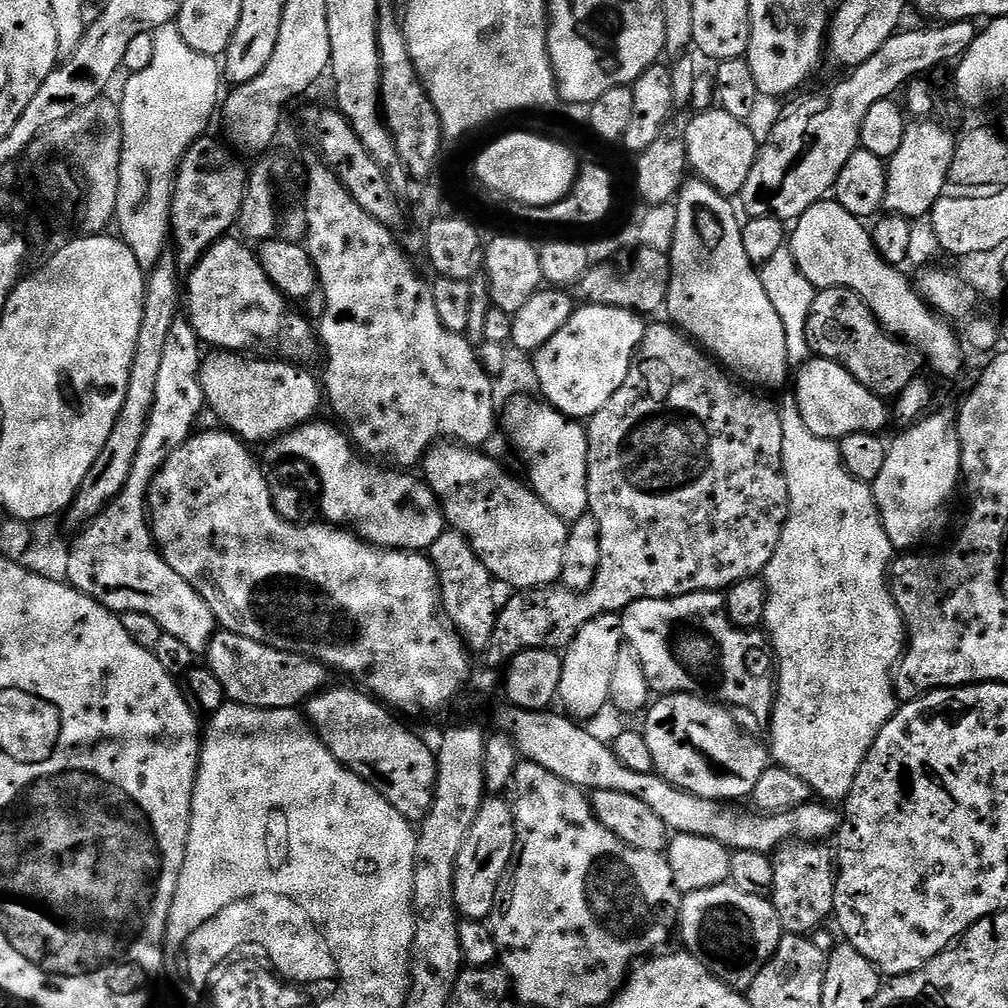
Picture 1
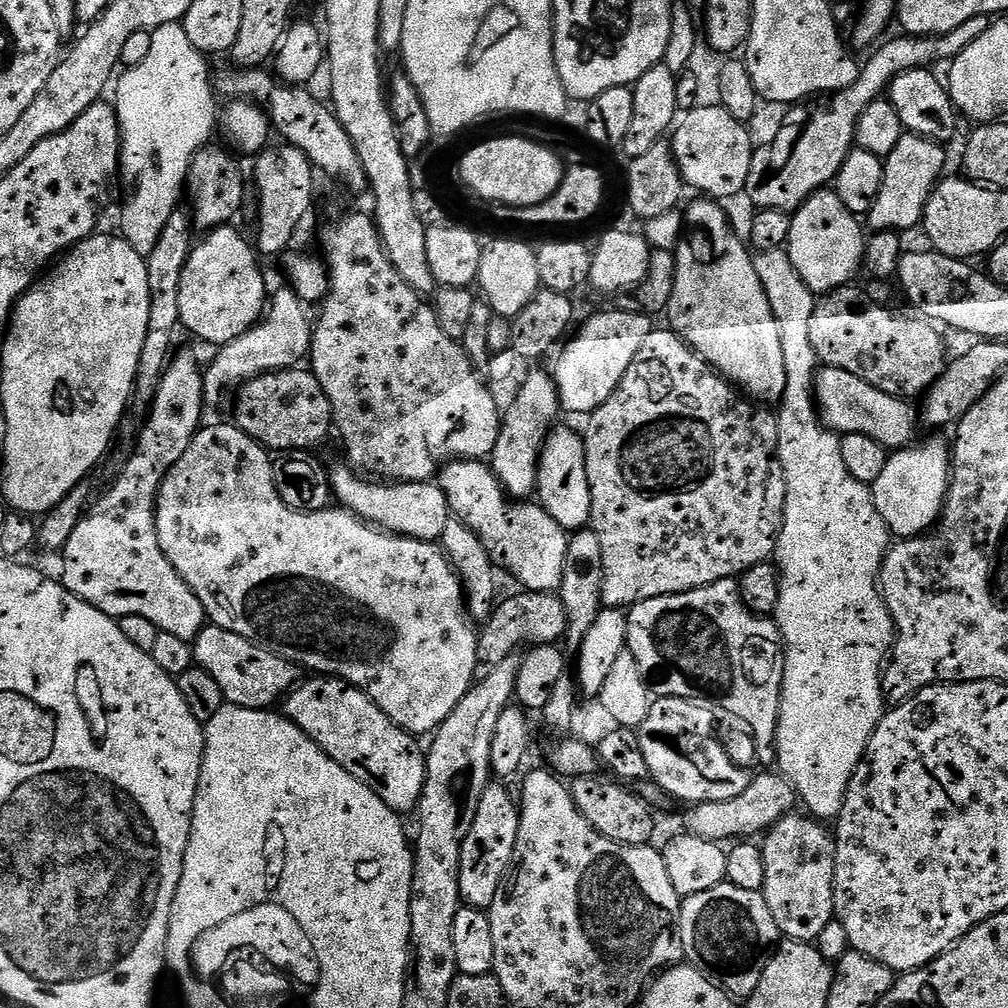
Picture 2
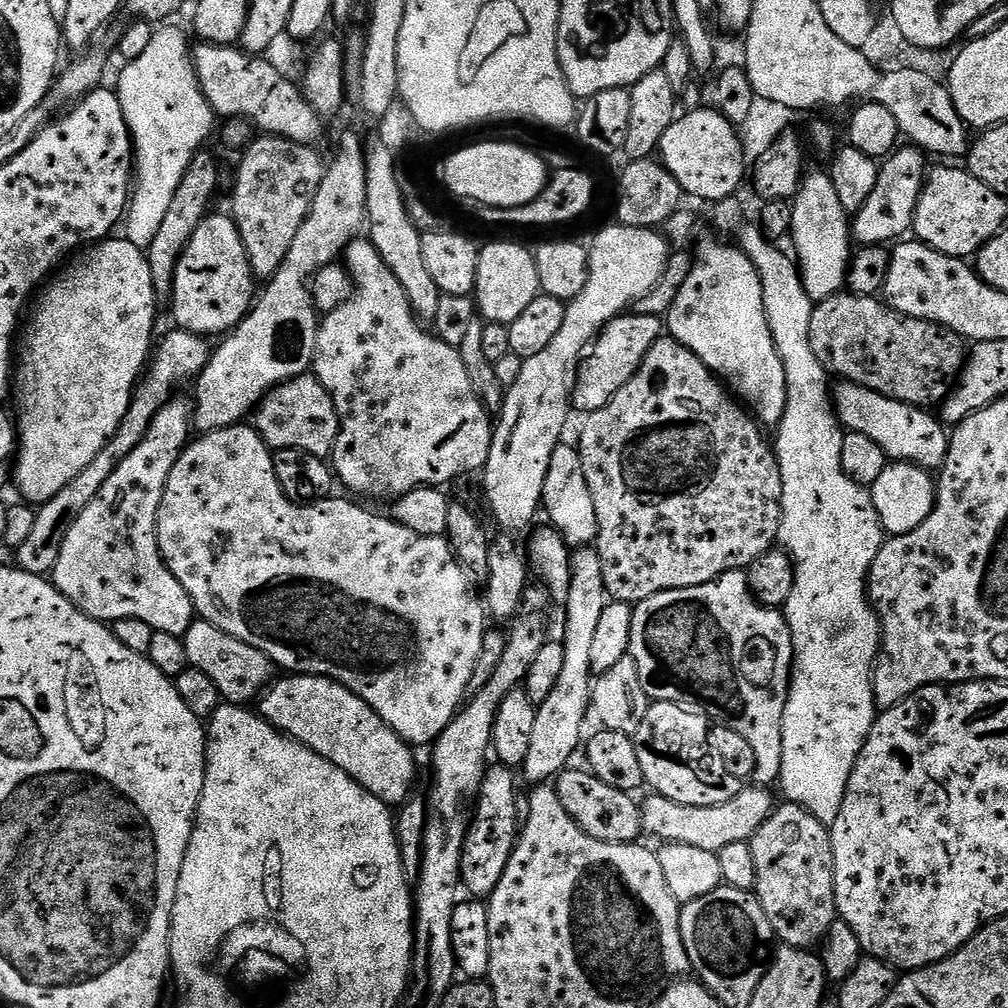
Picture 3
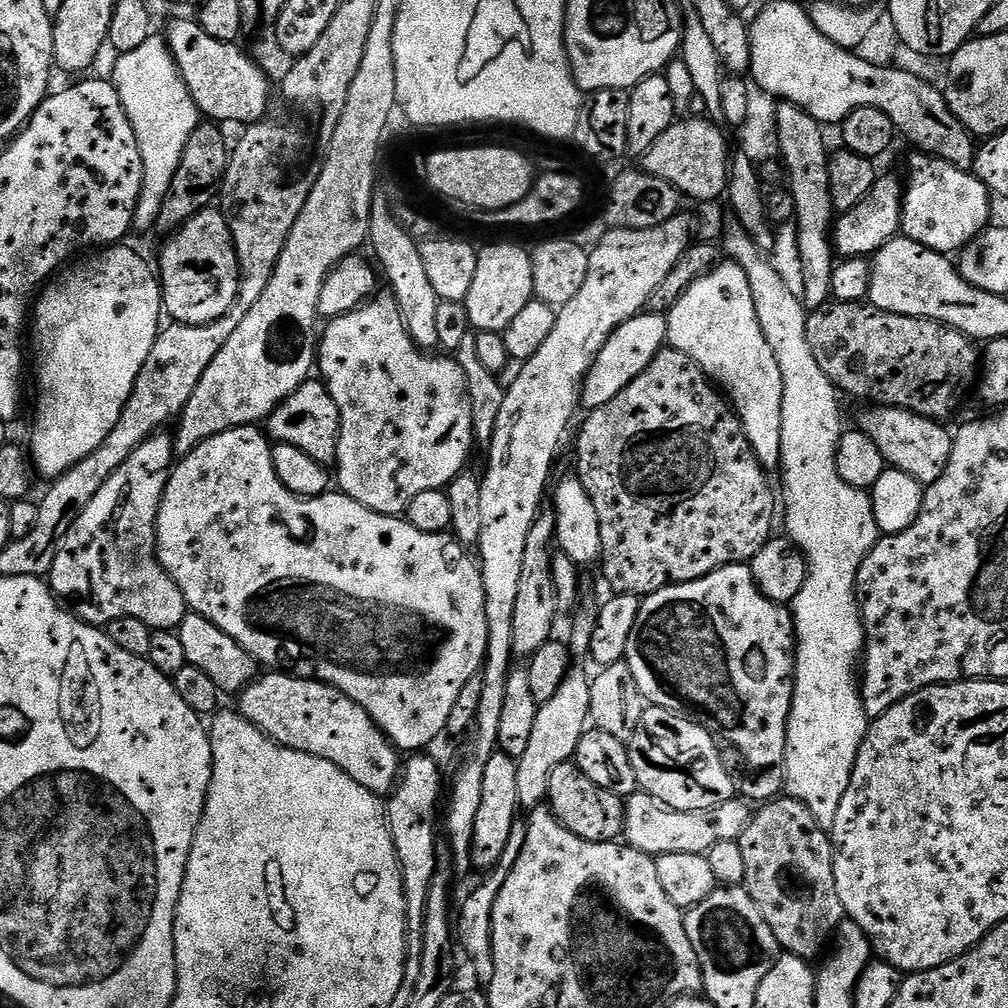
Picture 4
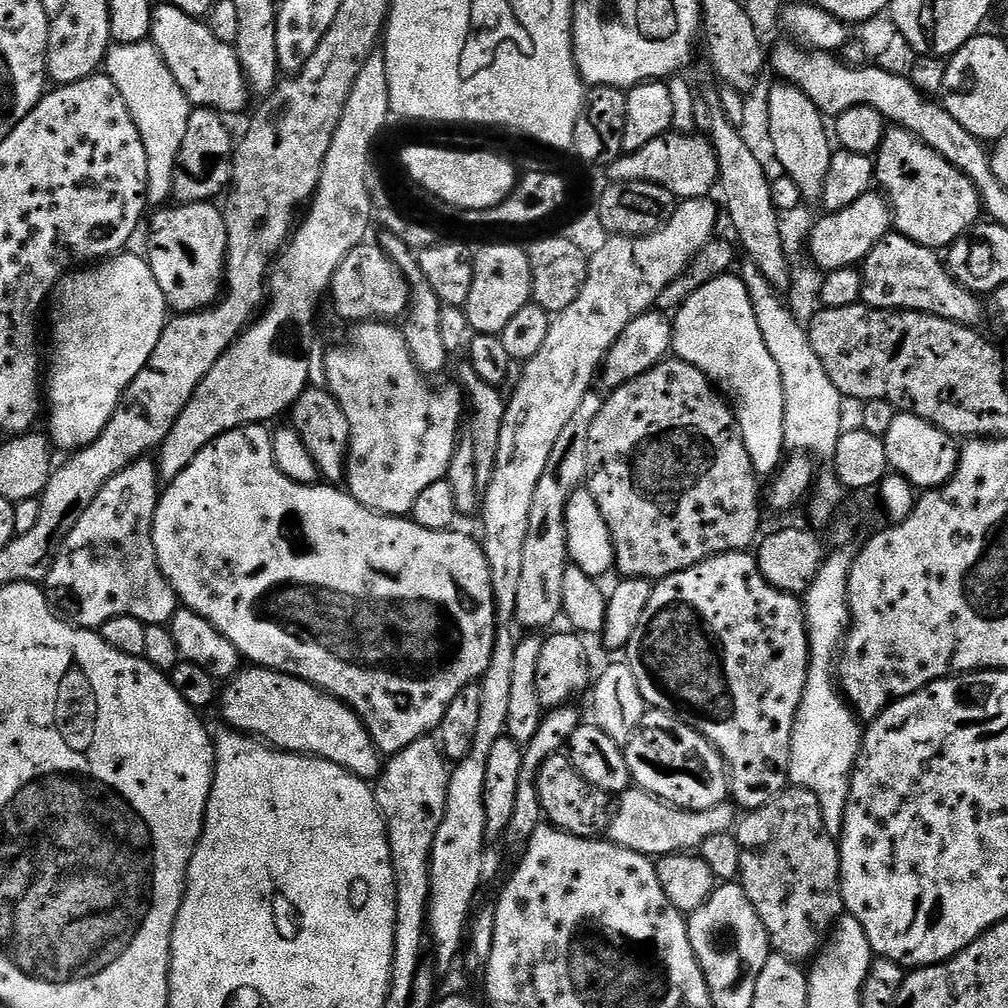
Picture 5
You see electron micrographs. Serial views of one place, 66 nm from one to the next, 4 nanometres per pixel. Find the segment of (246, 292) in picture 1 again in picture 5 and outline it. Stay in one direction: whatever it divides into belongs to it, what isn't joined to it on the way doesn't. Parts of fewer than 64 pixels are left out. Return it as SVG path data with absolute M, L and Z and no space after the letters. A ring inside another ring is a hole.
M215 203L182 204L164 206L152 216L156 225L152 228L152 237L148 240L146 259L150 270L154 270L154 278L158 278L158 286L162 286L164 301L169 309L177 313L198 312L202 308L211 308L222 295L226 284L226 265L228 263L228 231L224 221L224 213Z

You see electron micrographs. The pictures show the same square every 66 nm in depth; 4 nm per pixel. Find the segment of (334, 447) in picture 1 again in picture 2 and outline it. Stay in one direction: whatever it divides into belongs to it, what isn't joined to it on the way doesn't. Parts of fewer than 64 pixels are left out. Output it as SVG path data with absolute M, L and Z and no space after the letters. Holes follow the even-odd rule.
M351 467L332 468L330 479L332 495L339 507L353 512L361 520L394 536L409 536L412 540L439 541L442 530L446 530L450 519L446 494L439 483L397 484L395 482L377 482L357 474Z

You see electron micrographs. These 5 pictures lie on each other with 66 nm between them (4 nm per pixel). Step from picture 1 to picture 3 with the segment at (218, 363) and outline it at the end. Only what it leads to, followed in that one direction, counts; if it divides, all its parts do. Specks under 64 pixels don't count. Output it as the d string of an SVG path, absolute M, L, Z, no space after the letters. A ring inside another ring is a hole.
M314 374L296 376L264 395L255 409L254 427L273 450L293 448L321 458L331 457L338 438L338 410L322 382Z

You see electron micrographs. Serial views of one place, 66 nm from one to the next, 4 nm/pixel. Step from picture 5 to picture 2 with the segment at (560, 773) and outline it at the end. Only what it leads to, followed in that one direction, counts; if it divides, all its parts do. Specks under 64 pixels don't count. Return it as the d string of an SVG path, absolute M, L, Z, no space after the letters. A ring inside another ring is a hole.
M578 776L571 781L574 804L578 806L582 818L586 818L586 822L590 822L598 834L625 844L627 848L645 847L651 841L648 839L656 832L656 820L652 817L653 805L647 804L633 789L631 792L628 789L631 787L612 778L603 780L602 776Z

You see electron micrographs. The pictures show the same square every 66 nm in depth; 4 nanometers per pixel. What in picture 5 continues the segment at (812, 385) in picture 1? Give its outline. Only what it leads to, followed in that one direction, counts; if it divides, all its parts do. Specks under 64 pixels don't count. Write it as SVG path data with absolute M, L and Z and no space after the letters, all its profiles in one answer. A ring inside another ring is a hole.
M900 412L882 432L886 446L886 458L893 473L907 476L912 487L917 490L940 488L956 472L960 461L960 448L953 437L948 436L938 426L926 422L909 412Z

